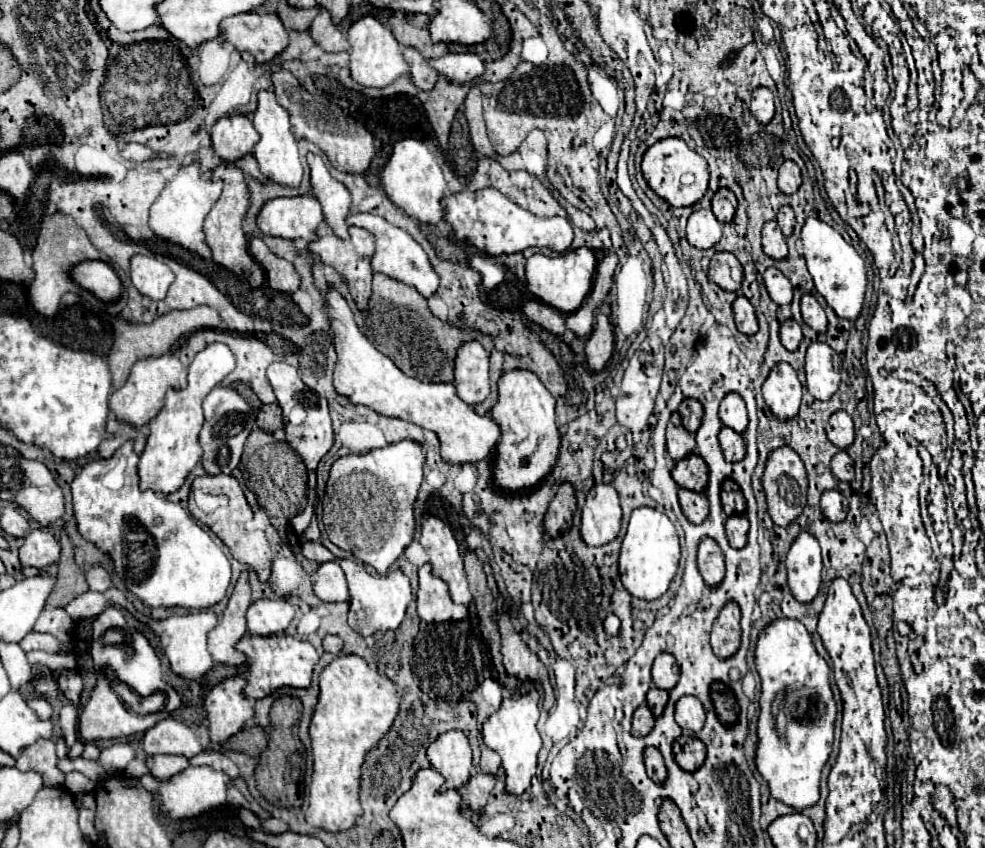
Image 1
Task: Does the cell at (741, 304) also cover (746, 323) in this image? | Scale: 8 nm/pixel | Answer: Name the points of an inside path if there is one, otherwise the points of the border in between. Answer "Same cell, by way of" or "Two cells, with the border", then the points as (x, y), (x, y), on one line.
Same cell, by way of (748, 311), (748, 322)

